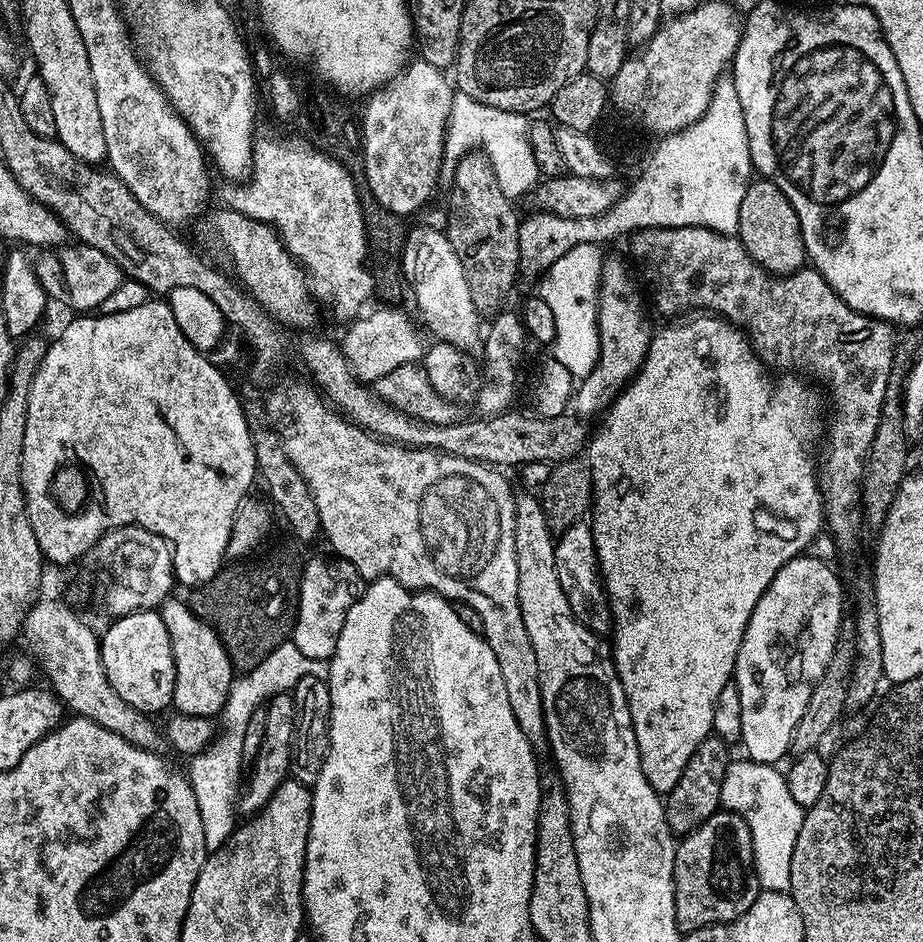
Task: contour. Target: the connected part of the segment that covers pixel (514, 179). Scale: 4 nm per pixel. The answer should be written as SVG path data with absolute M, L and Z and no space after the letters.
M457 91L453 95L450 106L448 131L444 133L444 155L448 158L455 157L457 155L456 139L459 136L464 136L465 142L472 144L468 146L475 146L487 156L505 196L515 198L515 196L520 196L528 191L531 193L541 179L542 173L534 162L534 154L530 150L529 123L527 115L486 106L482 102L470 98L464 92Z

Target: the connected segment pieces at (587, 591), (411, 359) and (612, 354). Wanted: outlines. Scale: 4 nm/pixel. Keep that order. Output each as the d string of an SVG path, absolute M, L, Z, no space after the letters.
M591 523L571 524L555 537L554 543L554 566L562 594L566 594L566 602L570 602L570 610L597 636L607 637L612 631L612 609L608 606L608 593L604 590L604 581L600 578L600 569L596 563Z
M380 306L377 312L361 315L347 325L342 351L350 370L361 382L374 382L398 366L417 363L426 351L425 341L420 341L420 332L412 320L396 306Z
M609 259L600 275L600 297L596 311L600 357L594 370L579 381L574 392L575 415L589 418L597 412L603 413L608 405L620 395L622 386L640 371L654 335L648 329L648 316L644 313L644 300L628 273L628 268L620 260Z

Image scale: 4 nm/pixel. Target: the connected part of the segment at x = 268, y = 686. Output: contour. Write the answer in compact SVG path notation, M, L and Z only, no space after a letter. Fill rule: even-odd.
M292 642L278 646L254 670L237 675L233 679L228 697L224 703L223 712L218 716L218 735L209 743L202 752L197 752L191 757L189 768L186 768L188 783L194 790L194 798L198 802L198 814L202 818L204 841L210 850L215 850L227 844L232 839L232 833L238 827L238 785L242 780L240 766L245 763L242 752L243 738L245 737L246 724L250 721L251 714L260 708L269 698L280 692L291 693L302 678L328 679L328 660L315 660L306 658L298 646Z

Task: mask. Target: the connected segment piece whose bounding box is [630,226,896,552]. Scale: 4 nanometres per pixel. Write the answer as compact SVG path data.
M684 226L682 228L640 228L633 231L630 236L632 240L632 256L640 260L644 267L644 276L648 279L648 284L652 287L652 300L656 303L656 308L660 312L672 312L675 308L696 308L692 310L703 310L708 314L723 316L729 324L735 324L741 329L745 336L752 341L752 348L756 355L764 361L765 365L772 370L800 370L805 368L808 372L813 372L816 376L821 376L828 383L828 388L832 391L832 421L827 421L826 438L828 434L828 445L824 448L824 461L821 459L818 464L818 479L820 481L820 491L824 494L824 519L827 531L832 531L832 540L836 543L836 548L840 552L854 552L860 544L860 527L865 527L864 510L860 507L860 489L864 482L866 471L866 461L869 452L872 450L872 443L876 437L876 431L880 425L880 417L885 415L884 399L888 396L888 383L892 380L892 359L896 356L896 336L893 325L887 320L877 320L874 316L867 316L842 302L838 294L822 278L822 274L811 266L803 266L796 272L787 276L772 275L758 264L743 248L743 242L736 236L724 236L720 232L715 232L709 228L699 228L698 226Z

